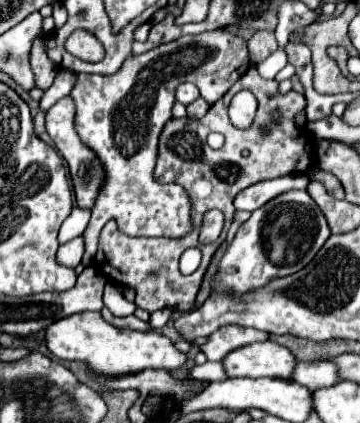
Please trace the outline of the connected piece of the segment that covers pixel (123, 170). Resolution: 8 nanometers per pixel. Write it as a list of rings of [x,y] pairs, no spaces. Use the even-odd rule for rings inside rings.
[[[215,29],[215,31],[205,31],[201,35],[185,35],[179,37],[177,41],[163,43],[147,53],[133,55],[129,53],[125,63],[115,75],[89,75],[89,73],[79,73],[77,83],[71,91],[71,97],[75,99],[77,105],[77,115],[75,115],[75,127],[81,137],[81,141],[91,147],[107,173],[107,179],[103,183],[103,189],[97,197],[97,203],[91,211],[91,221],[87,229],[83,231],[83,241],[85,241],[85,253],[83,253],[83,265],[91,265],[95,253],[97,253],[97,239],[99,231],[109,219],[115,219],[119,229],[125,235],[135,235],[135,237],[183,237],[191,231],[191,201],[189,195],[180,185],[159,185],[153,179],[153,167],[155,167],[155,157],[157,157],[157,141],[161,135],[163,125],[171,119],[171,107],[175,103],[175,89],[179,83],[193,83],[199,87],[201,97],[213,105],[217,99],[221,99],[233,83],[249,69],[249,51],[247,43],[239,39],[237,35],[229,33],[227,29]]]

